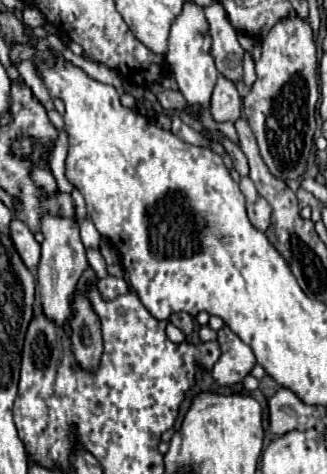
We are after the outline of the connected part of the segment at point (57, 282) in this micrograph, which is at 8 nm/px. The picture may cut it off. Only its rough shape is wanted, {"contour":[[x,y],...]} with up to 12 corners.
{"contour":[[44,216],[38,266],[44,316],[60,328],[86,270],[78,224]]}

